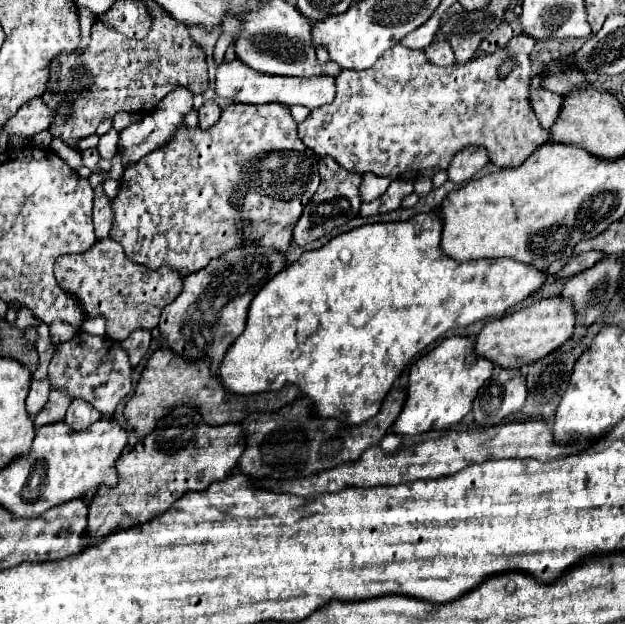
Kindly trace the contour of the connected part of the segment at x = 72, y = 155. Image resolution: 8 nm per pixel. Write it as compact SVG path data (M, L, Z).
M54 135L54 139L52 139L52 145L50 145L58 155L60 155L60 159L64 159L72 169L80 169L82 167L82 157L80 157L80 151L76 151L76 149L70 149L66 143L62 143L62 139L58 137L58 135Z

